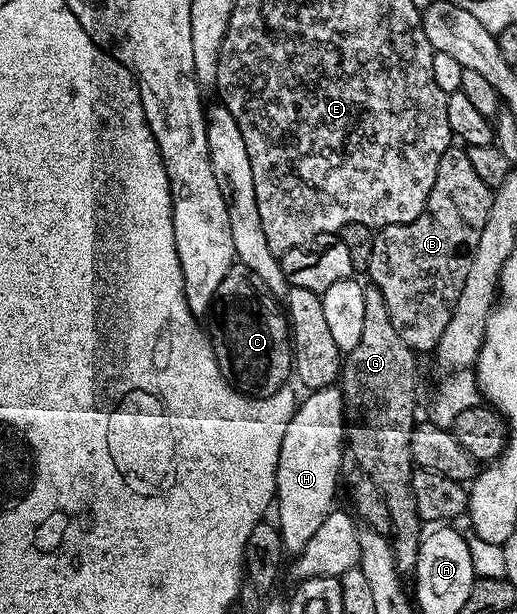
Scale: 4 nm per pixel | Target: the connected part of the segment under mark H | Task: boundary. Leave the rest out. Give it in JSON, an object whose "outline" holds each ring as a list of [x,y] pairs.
{"outline":[[[337,385],[323,390],[312,390],[307,398],[297,403],[292,420],[284,432],[284,440],[280,444],[280,456],[276,468],[276,525],[282,534],[285,549],[297,556],[312,540],[316,528],[324,524],[326,517],[335,509],[334,493],[338,490],[338,473],[342,470],[342,454],[344,458],[344,407],[342,391]]]}

